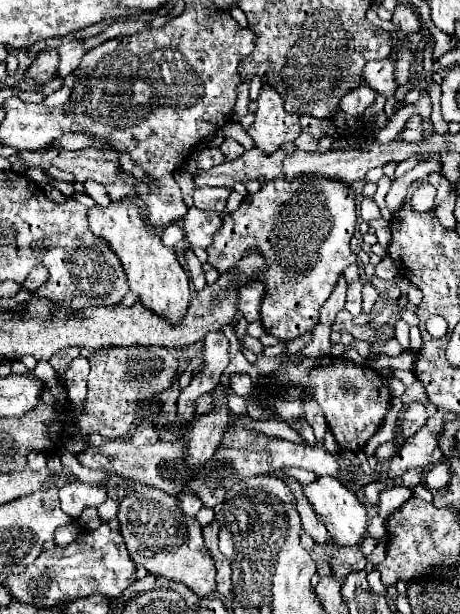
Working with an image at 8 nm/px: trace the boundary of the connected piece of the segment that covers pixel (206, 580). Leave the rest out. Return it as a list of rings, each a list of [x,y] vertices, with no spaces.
[[[126,481],[128,493],[118,503],[120,533],[128,547],[130,559],[152,575],[178,581],[196,595],[206,597],[216,589],[214,561],[204,549],[202,527],[194,517],[186,517],[178,509],[178,499],[140,481]]]

